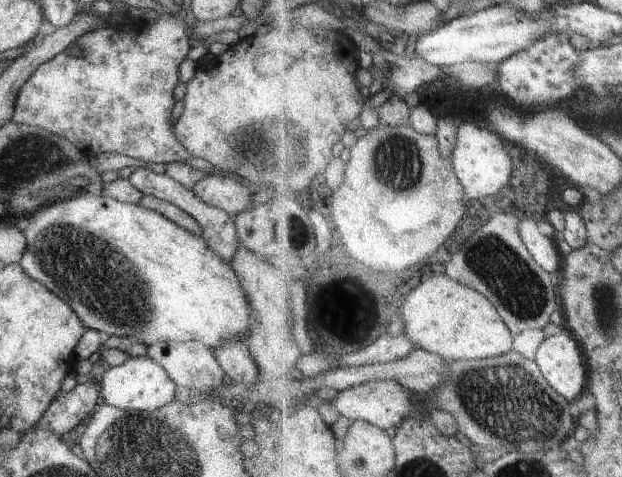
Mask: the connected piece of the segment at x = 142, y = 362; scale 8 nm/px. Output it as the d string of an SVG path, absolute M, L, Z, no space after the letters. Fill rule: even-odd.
M147 355L127 357L121 364L103 373L98 387L102 402L126 411L152 411L161 408L174 399L176 384L169 378L162 366Z

